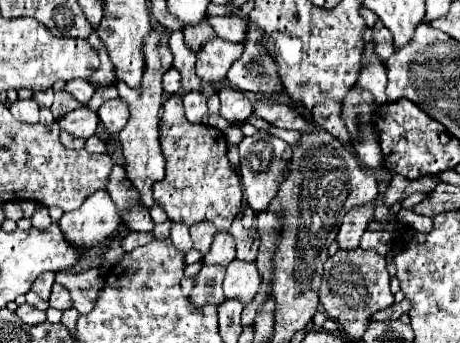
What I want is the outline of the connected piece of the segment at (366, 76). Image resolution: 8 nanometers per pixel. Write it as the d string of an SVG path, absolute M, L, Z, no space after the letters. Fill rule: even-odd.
M370 43L362 53L362 71L358 79L358 87L368 89L376 97L378 105L388 101L386 99L386 69L380 65L380 61L382 59L374 53L374 45ZM364 61L370 61L370 63L364 63Z

